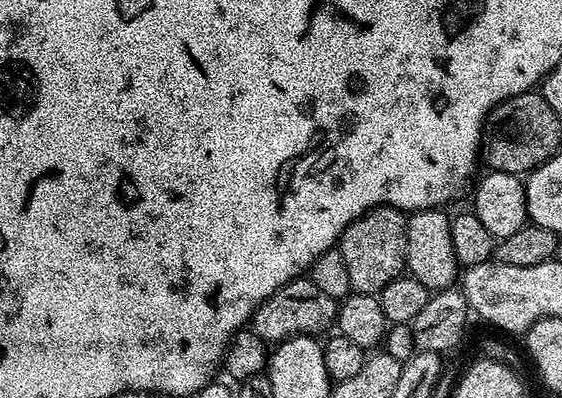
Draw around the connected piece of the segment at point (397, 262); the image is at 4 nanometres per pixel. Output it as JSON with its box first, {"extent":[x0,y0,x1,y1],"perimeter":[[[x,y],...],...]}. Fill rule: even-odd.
{"extent":[337,207,407,295],"perimeter":[[[373,207],[345,228],[337,250],[348,269],[352,292],[378,295],[407,266],[407,215],[395,207]]]}

